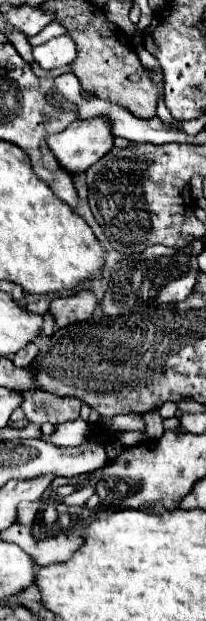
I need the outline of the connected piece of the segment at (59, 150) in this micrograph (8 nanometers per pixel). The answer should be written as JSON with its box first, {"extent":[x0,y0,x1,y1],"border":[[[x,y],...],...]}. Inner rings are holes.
{"extent":[46,120,114,174],"border":[[[74,120],[66,130],[46,138],[58,164],[70,174],[80,174],[98,162],[110,152],[112,142],[114,134],[102,120]]]}

